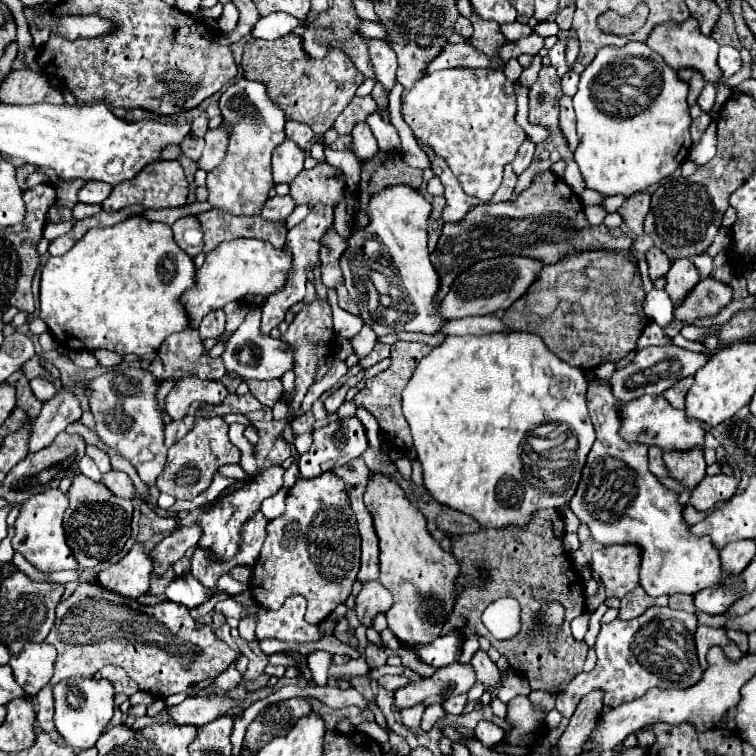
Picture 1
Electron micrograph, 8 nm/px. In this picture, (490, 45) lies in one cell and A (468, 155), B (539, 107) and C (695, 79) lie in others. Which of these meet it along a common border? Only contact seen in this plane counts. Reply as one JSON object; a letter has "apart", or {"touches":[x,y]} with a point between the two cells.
{"A":{"touches":[494,70]},"B":"apart","C":"apart"}

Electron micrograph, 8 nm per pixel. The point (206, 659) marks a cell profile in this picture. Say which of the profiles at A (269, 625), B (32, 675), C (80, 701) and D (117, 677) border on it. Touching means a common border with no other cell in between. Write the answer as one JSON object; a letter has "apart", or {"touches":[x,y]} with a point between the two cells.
{"A":"apart","B":{"touches":[49,680]},"C":{"touches":[52,694]},"D":{"touches":[123,669]}}

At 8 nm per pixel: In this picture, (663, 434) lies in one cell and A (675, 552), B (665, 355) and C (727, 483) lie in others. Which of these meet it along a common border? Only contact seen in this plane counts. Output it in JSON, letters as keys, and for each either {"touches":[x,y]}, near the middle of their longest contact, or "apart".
{"A":{"touches":[621,436]},"B":{"touches":[641,396]},"C":"apart"}

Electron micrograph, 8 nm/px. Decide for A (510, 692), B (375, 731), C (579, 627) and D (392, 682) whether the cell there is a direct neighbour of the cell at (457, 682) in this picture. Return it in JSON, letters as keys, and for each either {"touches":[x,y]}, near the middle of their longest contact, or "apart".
{"A":"apart","B":"apart","C":"apart","D":{"touches":[401,687]}}

